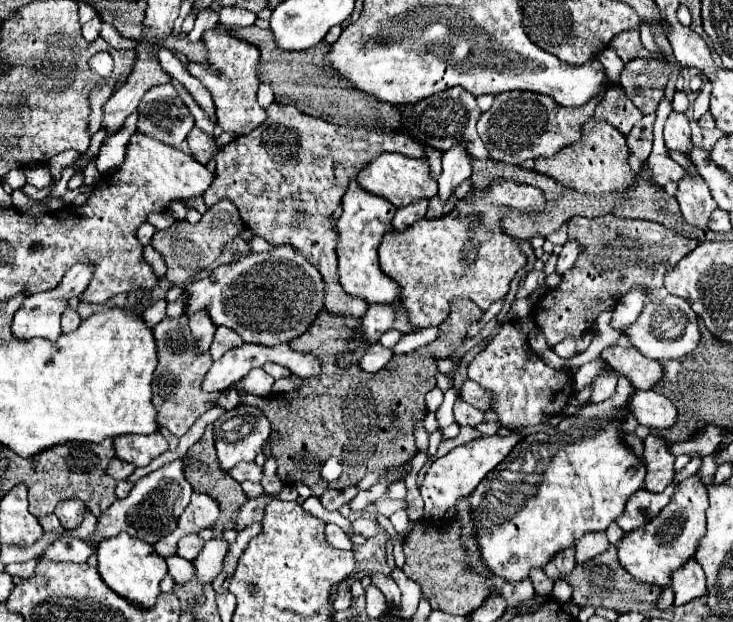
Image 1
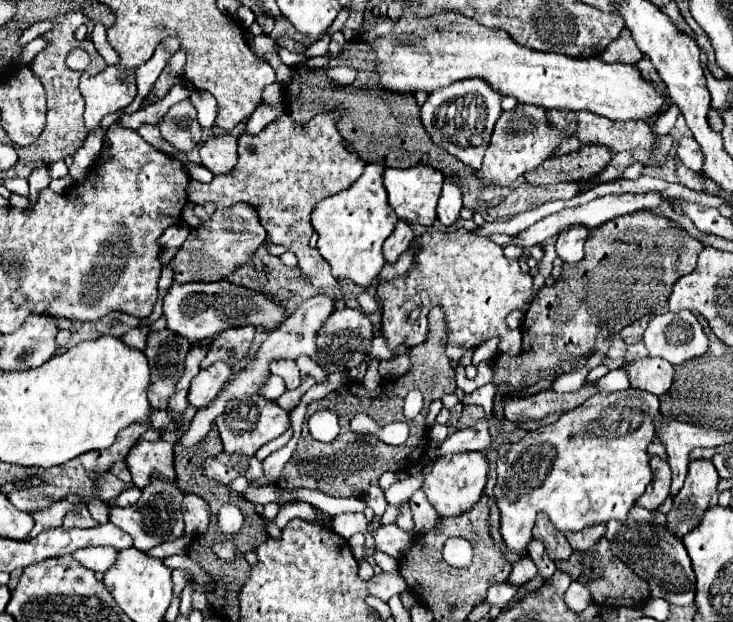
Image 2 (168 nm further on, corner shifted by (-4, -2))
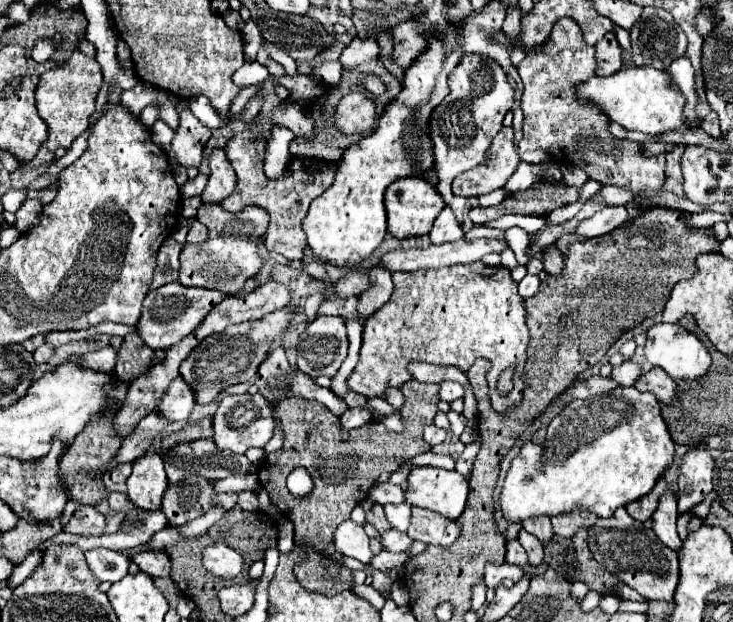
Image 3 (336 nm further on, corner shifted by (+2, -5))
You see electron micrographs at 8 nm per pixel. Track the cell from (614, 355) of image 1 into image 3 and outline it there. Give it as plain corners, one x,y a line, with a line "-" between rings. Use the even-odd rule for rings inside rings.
652,368
652,370
644,372
636,380
634,388
640,390
640,392
652,392
660,402
668,404
674,398
676,384
674,384
674,380
662,368

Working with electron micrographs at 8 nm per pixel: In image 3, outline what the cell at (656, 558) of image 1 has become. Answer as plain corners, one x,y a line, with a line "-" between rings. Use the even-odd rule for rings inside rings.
696,448
682,458
678,478
678,512
684,514
704,500
712,492
714,460
708,450

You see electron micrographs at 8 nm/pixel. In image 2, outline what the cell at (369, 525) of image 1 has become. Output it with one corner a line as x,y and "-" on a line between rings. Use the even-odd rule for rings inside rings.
396,523
394,525
382,525
376,533
374,533
374,547
382,553
392,555
394,559
402,559
408,551
408,547
412,547
414,535
400,529

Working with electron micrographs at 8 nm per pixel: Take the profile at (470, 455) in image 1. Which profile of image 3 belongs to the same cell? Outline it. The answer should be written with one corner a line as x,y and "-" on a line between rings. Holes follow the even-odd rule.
414,466
408,476
408,492
406,500
412,506
420,506
432,512
438,512
450,520
456,520
466,506
468,498
468,478
462,476
458,470
444,470
444,468
432,468
432,466

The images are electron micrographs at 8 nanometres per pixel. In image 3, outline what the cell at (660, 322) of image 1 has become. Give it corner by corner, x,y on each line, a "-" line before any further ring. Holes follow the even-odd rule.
654,324
652,328
648,328
646,332
646,346
644,346
644,356
652,366
660,366
664,368
672,378
700,378
706,374
706,370
710,368
712,360
710,354
706,350
706,346
698,340
696,334
688,332
684,326
680,324

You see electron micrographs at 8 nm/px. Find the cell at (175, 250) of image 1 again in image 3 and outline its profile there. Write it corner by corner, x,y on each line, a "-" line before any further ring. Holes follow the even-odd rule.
202,204
196,216
206,228
208,238
202,244
186,244
180,252
180,274
178,282
184,286
214,288
232,296
244,286
244,282
262,268
256,246
266,232
270,216
258,206
246,206
238,214
222,210
218,204

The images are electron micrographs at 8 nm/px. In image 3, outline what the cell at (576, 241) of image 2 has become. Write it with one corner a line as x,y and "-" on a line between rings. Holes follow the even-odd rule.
614,206
614,208
602,208
600,212
596,212
592,218
586,218
582,222
576,224
576,228
572,230
574,236
580,238
594,238
594,236
602,236
606,232
612,232
620,222
628,220
628,212
626,206

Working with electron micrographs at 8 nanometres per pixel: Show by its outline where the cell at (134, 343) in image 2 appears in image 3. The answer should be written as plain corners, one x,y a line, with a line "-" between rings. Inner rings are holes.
106,346
96,352
84,354
82,366
90,368
90,370
100,370
100,372
112,372
116,360
118,360
118,350
114,346

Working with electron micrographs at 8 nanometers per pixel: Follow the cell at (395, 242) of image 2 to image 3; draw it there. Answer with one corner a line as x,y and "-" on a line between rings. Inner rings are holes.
378,266
378,268
370,268
370,288
366,292
360,294
360,304
358,304
358,312
364,318
368,318
374,310
378,310
378,306
382,306
392,294
392,274
390,270

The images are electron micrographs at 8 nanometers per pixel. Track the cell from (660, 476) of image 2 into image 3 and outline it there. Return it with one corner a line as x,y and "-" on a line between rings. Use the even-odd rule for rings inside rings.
660,476
658,482
656,482
656,486
654,486
646,496
630,502
630,504
626,506
626,510
632,514
632,518
636,518
636,520
640,520
640,522
646,522
648,518
652,518
654,510
658,508
658,498
660,498
660,494
662,494
664,490
666,490
666,480

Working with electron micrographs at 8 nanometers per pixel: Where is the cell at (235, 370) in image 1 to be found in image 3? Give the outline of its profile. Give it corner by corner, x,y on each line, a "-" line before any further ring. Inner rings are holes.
182,376
174,378
174,382
168,386
162,402
156,406
158,414
164,414
164,418
174,420
188,420
192,408
196,406
196,394
188,386

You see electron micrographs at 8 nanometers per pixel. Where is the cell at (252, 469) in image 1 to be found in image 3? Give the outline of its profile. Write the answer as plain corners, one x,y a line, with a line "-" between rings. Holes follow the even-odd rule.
202,438
202,440
194,440
194,442
186,442
180,444
176,448
170,450
170,454
164,456
166,462
166,474
168,480
172,484
182,482
186,476
190,474
200,474
206,480
218,480
218,478
228,478
234,474
250,474
250,460
244,454
234,454
230,450
218,450
216,444
210,438

